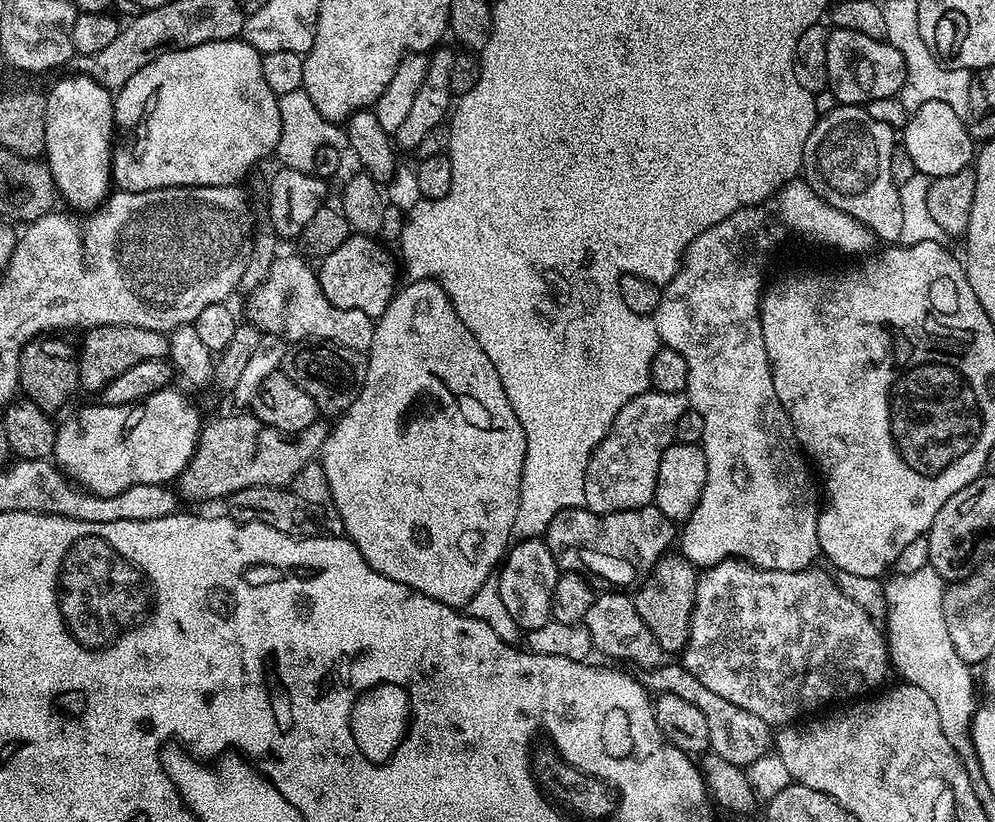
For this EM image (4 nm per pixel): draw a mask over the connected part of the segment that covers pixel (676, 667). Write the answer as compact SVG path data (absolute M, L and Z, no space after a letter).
M665 662L659 668L651 669L647 676L646 687L649 693L678 694L678 698L686 698L686 702L694 702L694 706L702 710L706 726L710 726L711 751L717 756L726 758L726 762L747 769L756 759L771 753L774 744L771 725L758 718L758 714L750 714L750 710L742 710L742 706L734 706L734 702L726 702L726 698L714 694L714 690L702 686L702 682L698 682L698 678L694 678L694 674L690 674L690 670L686 670L683 663Z

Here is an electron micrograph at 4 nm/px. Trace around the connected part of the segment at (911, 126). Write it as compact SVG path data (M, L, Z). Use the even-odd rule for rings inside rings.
M926 102L913 111L900 138L917 173L932 180L969 167L975 159L976 144L968 132L965 119L956 115L946 102Z

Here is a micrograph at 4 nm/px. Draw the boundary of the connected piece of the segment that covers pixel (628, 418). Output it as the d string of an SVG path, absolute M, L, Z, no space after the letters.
M649 390L630 398L610 426L606 438L592 451L586 470L584 507L592 512L610 514L649 507L656 498L658 462L675 441L675 424L690 408L687 395Z

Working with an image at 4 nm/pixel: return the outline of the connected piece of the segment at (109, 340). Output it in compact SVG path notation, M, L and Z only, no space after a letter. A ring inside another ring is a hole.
M111 324L87 329L83 333L84 345L79 345L78 359L80 362L79 387L92 394L99 393L122 370L130 370L137 362L146 362L150 358L165 359L169 355L169 337L162 332L135 328L125 324Z

